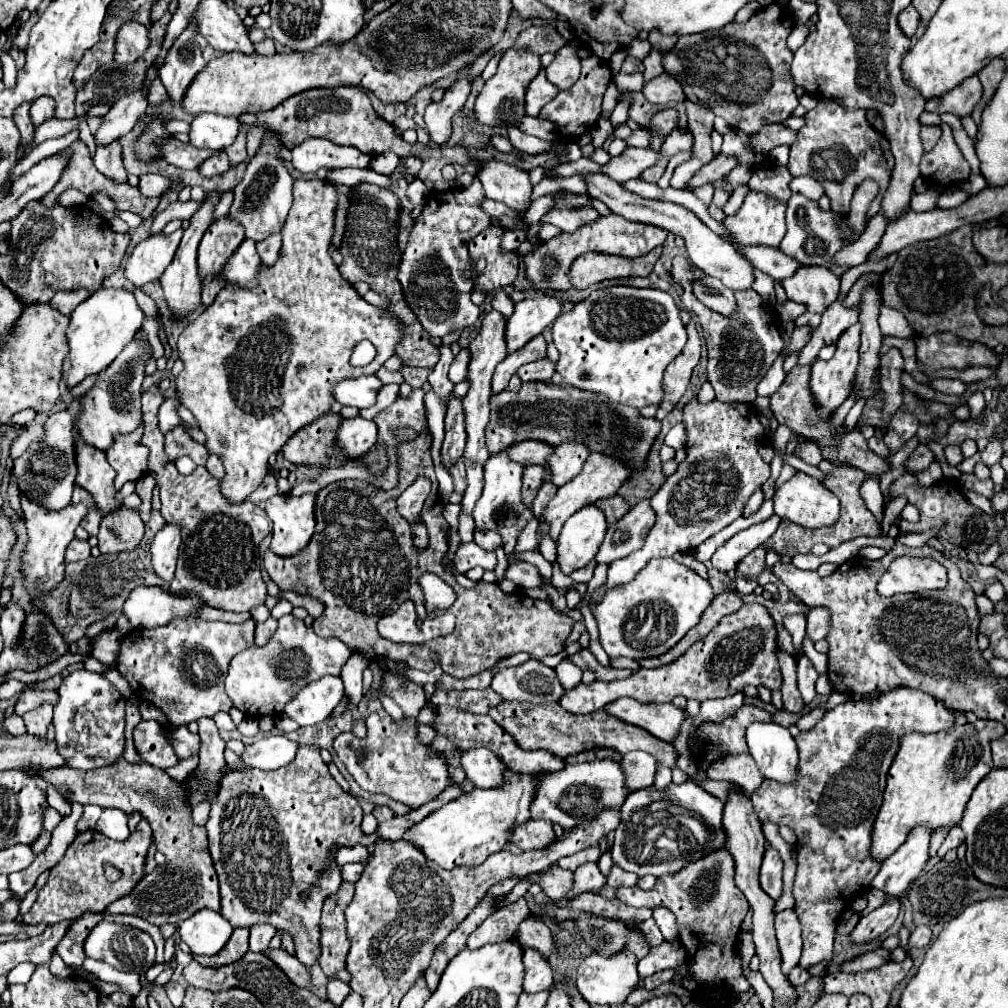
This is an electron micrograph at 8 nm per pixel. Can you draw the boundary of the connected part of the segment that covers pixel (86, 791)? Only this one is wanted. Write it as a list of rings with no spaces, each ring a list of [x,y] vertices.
[[[121,758],[113,766],[89,770],[89,774],[81,774],[81,770],[73,770],[69,766],[37,770],[37,774],[53,784],[67,802],[119,808],[125,814],[131,814],[133,810],[141,812],[153,830],[157,850],[167,858],[165,864],[157,866],[151,874],[145,874],[145,878],[141,878],[141,882],[131,890],[131,894],[127,894],[127,898],[119,898],[117,902],[109,904],[105,912],[135,914],[155,926],[177,926],[187,918],[187,914],[197,912],[197,908],[211,908],[217,912],[221,910],[217,874],[207,848],[207,830],[203,826],[189,824],[191,810],[189,806],[185,806],[185,790],[179,782],[171,780],[165,770],[155,768],[147,762],[129,764]]]

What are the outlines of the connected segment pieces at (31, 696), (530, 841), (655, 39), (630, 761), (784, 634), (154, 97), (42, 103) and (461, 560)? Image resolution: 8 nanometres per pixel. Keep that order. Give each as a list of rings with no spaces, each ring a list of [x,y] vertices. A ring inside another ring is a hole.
[[[25,690],[19,694],[17,704],[15,704],[15,712],[19,716],[23,716],[29,710],[35,710],[37,706],[43,706],[45,702],[51,702],[53,706],[57,704],[57,692],[53,690]]]
[[[529,820],[517,828],[513,828],[511,844],[517,844],[521,850],[541,850],[547,848],[555,840],[555,830],[551,822],[545,820]]]
[[[651,32],[651,34],[649,34],[649,42],[651,42],[651,46],[653,46],[653,48],[667,52],[667,50],[677,42],[677,40],[673,40],[673,36],[661,36],[659,32],[657,32],[657,34],[655,34],[655,32]]]
[[[629,752],[621,758],[621,768],[625,770],[625,786],[629,792],[649,788],[655,782],[655,758],[645,752]]]
[[[777,624],[777,632],[778,632],[778,647],[779,649],[786,651],[787,653],[795,656],[796,651],[792,643],[792,637],[789,632],[781,626],[781,624]]]
[[[159,80],[151,82],[151,90],[149,90],[149,98],[147,100],[153,106],[157,106],[157,104],[161,104],[161,102],[167,100],[167,90],[165,90],[165,86]]]
[[[41,96],[31,106],[31,120],[33,120],[35,126],[39,126],[49,118],[53,118],[53,98]]]
[[[475,542],[469,544],[461,544],[455,552],[455,568],[457,572],[467,572],[469,568],[481,566],[485,570],[493,570],[497,564],[495,552],[487,552],[481,546],[477,546]]]

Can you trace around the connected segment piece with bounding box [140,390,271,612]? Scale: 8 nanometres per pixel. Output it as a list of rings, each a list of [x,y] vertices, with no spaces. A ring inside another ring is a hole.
[[[143,392],[143,440],[149,448],[149,474],[155,478],[161,496],[161,516],[167,524],[181,526],[181,550],[177,572],[169,584],[173,594],[201,594],[207,606],[227,612],[247,612],[263,604],[267,590],[261,580],[259,542],[271,532],[271,522],[265,510],[251,504],[227,502],[219,492],[219,480],[203,466],[197,466],[189,476],[181,476],[165,456],[165,434],[157,426],[159,406],[165,402],[163,392]]]

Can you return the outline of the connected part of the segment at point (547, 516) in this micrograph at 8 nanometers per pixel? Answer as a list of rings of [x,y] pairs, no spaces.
[[[589,454],[589,458],[585,460],[585,466],[581,470],[581,474],[577,474],[571,482],[567,482],[565,486],[561,486],[555,494],[555,498],[545,506],[545,510],[541,512],[539,520],[549,524],[549,536],[553,540],[557,540],[561,526],[565,524],[565,520],[569,516],[573,516],[577,510],[581,510],[583,506],[595,504],[601,498],[611,498],[615,496],[615,492],[621,488],[621,484],[629,478],[629,470],[625,470],[625,466],[617,460],[613,462],[613,458],[605,458],[603,454]]]

